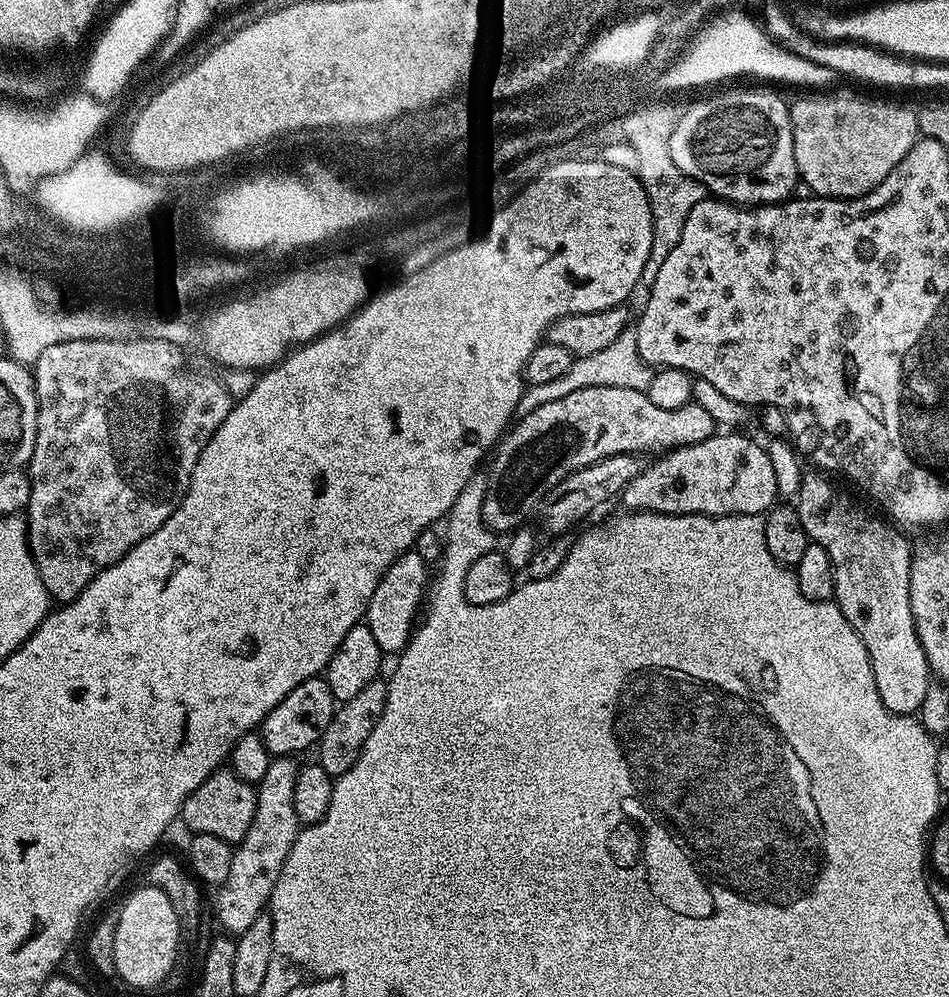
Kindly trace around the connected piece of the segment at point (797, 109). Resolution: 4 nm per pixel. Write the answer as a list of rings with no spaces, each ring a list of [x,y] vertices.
[[[824,90],[819,93],[821,96],[791,101],[796,170],[799,179],[803,183],[805,180],[815,195],[861,196],[874,190],[874,186],[910,154],[910,146],[918,139],[916,112],[900,104],[859,96],[856,92],[834,91]]]

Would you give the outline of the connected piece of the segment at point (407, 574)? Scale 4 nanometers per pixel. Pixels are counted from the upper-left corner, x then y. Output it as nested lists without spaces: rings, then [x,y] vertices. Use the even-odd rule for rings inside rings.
[[[415,550],[403,552],[382,574],[374,594],[370,594],[368,608],[364,612],[370,634],[374,634],[381,653],[399,654],[404,651],[412,638],[414,625],[422,612],[422,605],[426,600],[426,593],[430,588],[430,564],[423,560],[422,555]],[[417,615],[417,616],[416,616]],[[413,623],[413,624],[412,624]]]

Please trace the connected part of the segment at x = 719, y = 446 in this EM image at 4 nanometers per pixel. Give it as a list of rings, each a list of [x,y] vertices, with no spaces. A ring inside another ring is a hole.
[[[724,432],[707,436],[702,442],[684,444],[673,448],[667,454],[660,454],[649,463],[625,486],[622,493],[623,507],[638,512],[657,512],[681,516],[698,514],[699,516],[760,516],[777,503],[774,466],[770,466],[768,449],[763,443],[755,444],[748,436],[739,436],[736,432]]]

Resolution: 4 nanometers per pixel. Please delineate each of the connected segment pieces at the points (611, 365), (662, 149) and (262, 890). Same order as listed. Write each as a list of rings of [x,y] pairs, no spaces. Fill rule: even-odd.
[[[629,330],[618,334],[618,338],[614,338],[614,342],[610,342],[610,346],[606,346],[606,350],[598,350],[598,354],[575,357],[570,370],[566,370],[566,374],[562,378],[553,378],[551,382],[525,387],[516,411],[520,416],[525,416],[538,410],[538,406],[546,406],[546,402],[554,402],[558,398],[566,398],[566,394],[574,394],[574,390],[586,390],[594,386],[614,386],[622,390],[642,392],[650,386],[653,375],[653,365],[645,362],[638,354],[635,331]]]
[[[667,131],[644,132],[633,132],[628,144],[636,155],[634,168],[640,177],[640,184],[646,190],[652,211],[652,249],[640,275],[640,278],[652,284],[662,262],[666,262],[666,254],[670,254],[670,250],[678,246],[678,238],[682,238],[682,226],[686,226],[686,217],[690,215],[690,210],[694,210],[698,202],[706,199],[706,189],[703,184],[698,183],[695,176],[688,176],[678,170],[678,166],[674,166],[674,158],[670,158]]]
[[[274,758],[270,762],[270,770],[266,770],[266,778],[262,778],[255,789],[256,809],[252,815],[250,830],[244,832],[243,838],[235,845],[230,862],[230,875],[226,882],[219,885],[216,896],[216,920],[223,931],[228,934],[245,932],[269,907],[272,891],[282,874],[282,866],[286,866],[286,858],[290,854],[290,846],[294,846],[296,835],[301,830],[300,819],[294,814],[294,782],[298,771],[297,761],[292,758]]]

